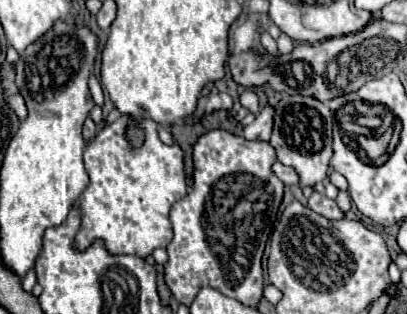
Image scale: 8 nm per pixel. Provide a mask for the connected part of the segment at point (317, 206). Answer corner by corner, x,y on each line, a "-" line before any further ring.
313,192
313,194
309,196
307,206
309,206
311,210
315,210
317,214
325,216
325,218
333,218
333,220
341,220
341,218
343,218
343,212
341,212
339,206
335,204
335,200
329,200
327,196
323,196
323,194
319,194
319,192

